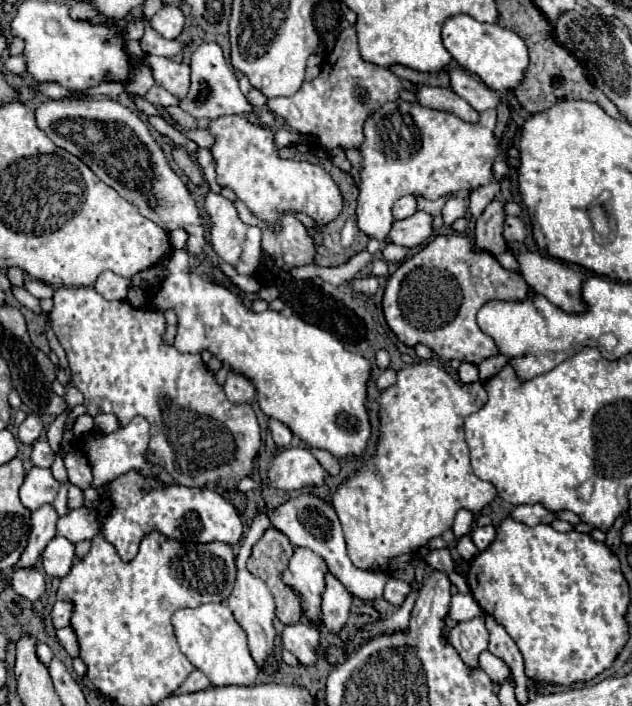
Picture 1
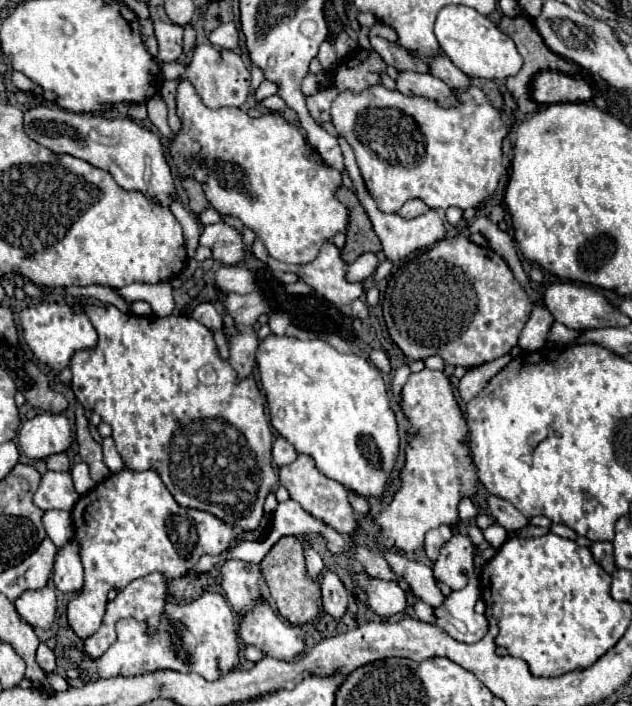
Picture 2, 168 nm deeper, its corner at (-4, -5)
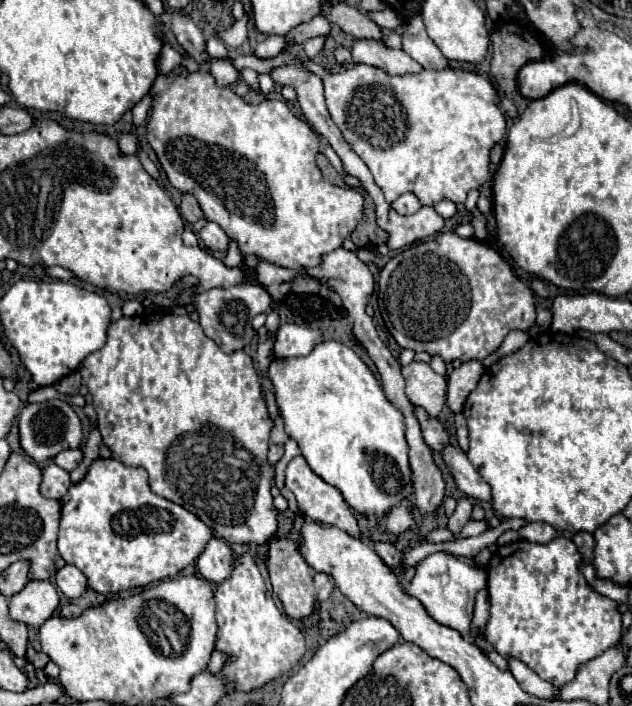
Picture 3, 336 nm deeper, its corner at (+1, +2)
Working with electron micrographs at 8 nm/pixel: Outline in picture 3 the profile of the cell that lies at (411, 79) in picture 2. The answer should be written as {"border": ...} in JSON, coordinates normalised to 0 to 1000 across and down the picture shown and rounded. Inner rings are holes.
{"border":[[[565,57],[559,62],[559,88],[603,96],[619,108],[663,105],[669,99],[669,93],[650,85],[650,79],[644,79],[638,71],[609,68],[606,59],[593,59],[593,57]]]}

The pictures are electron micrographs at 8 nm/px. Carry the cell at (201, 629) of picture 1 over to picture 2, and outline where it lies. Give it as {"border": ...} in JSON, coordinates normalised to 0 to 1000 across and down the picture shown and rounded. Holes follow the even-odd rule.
{"border":[[[323,837],[313,848],[301,854],[263,854],[259,874],[253,888],[237,897],[228,880],[193,877],[184,885],[187,905],[171,916],[171,922],[146,933],[136,922],[123,916],[101,916],[101,928],[123,942],[127,962],[133,967],[168,962],[168,959],[218,959],[231,953],[244,953],[250,948],[275,948],[275,950],[307,950],[329,965],[342,965],[370,948],[380,936],[380,914],[377,914],[377,885],[370,865],[364,863],[354,843],[342,837]]]}

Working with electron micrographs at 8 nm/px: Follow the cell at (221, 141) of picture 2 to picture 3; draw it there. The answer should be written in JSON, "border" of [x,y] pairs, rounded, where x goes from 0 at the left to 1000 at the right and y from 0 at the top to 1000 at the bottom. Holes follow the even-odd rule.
{"border":[[[318,102],[277,108],[274,113],[252,108],[239,136],[245,147],[233,198],[264,244],[271,263],[302,272],[315,283],[324,309],[343,314],[378,346],[381,357],[464,382],[502,377],[508,363],[536,351],[571,312],[574,278],[559,266],[536,266],[511,255],[498,235],[505,195],[486,173],[460,161],[448,142],[391,147],[366,125],[340,125],[340,113]]]}

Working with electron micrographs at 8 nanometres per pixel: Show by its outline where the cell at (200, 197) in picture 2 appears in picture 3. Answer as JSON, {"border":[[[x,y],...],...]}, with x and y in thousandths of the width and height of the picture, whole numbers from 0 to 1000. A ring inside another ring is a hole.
{"border":[[[293,272],[293,275],[290,275],[283,297],[286,297],[290,309],[293,309],[296,314],[302,314],[302,317],[321,306],[321,297],[318,297],[318,292],[315,292],[312,280],[309,280],[305,275],[299,275],[299,272]]]}

